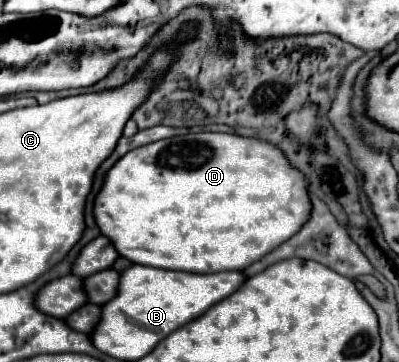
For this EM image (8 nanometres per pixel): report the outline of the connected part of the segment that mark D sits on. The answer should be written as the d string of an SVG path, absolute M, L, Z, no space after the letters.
M199 132L199 134L183 134L183 136L173 136L167 140L159 140L155 144L147 144L143 148L127 152L105 176L105 184L101 192L95 198L95 220L101 232L111 238L115 244L117 252L125 256L127 260L135 264L145 264L145 266L155 266L155 268L165 268L165 270L187 270L187 272L199 272L199 274L211 274L211 272L223 272L223 270L245 270L253 262L261 260L275 248L279 248L283 242L287 242L291 236L295 236L311 218L311 198L309 198L309 180L307 176L295 168L285 152L261 138L249 138L241 134L221 134L221 132Z

